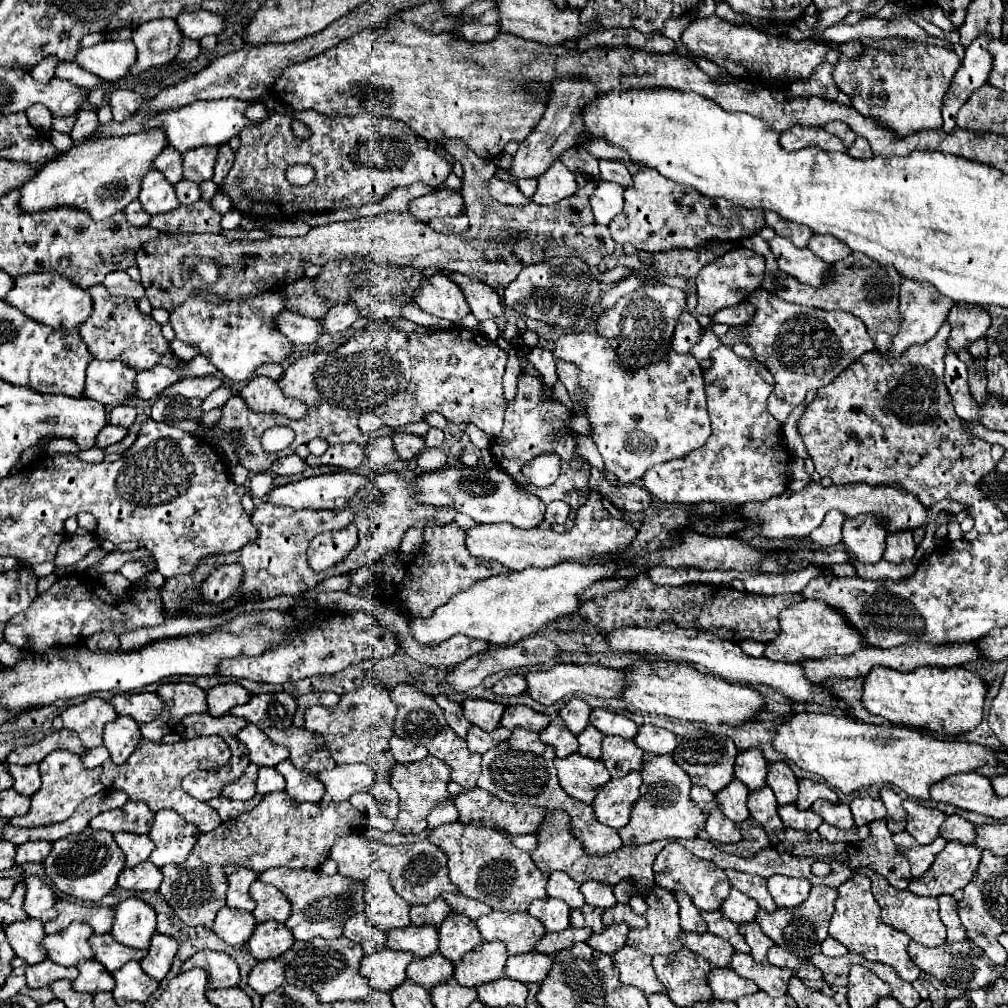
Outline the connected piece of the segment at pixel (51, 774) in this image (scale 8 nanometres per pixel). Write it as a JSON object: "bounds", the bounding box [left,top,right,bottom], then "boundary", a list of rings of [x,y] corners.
{"bounds":[10,749,104,827],"boundary":[[[56,749],[50,755],[46,755],[38,767],[40,767],[40,775],[42,775],[42,787],[32,797],[30,811],[24,817],[10,819],[10,825],[14,825],[14,827],[40,827],[40,825],[52,825],[52,823],[66,821],[84,799],[88,799],[104,789],[104,785],[100,781],[102,767],[88,769],[82,765],[82,759],[70,751]]]}

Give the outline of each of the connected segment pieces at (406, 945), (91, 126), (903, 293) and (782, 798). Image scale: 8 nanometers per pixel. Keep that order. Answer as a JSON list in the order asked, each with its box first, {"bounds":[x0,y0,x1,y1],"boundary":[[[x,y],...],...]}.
[{"bounds":[386,925,438,957],"boundary":[[[408,925],[386,931],[388,949],[410,951],[416,957],[430,957],[438,951],[438,927],[434,925]]]},{"bounds":[68,109,100,145],"boundary":[[[88,109],[88,111],[78,111],[78,121],[76,121],[76,125],[72,127],[72,131],[70,131],[68,135],[70,135],[70,139],[72,139],[76,145],[80,145],[80,143],[84,143],[86,139],[90,139],[98,127],[100,127],[100,123],[98,123],[96,111],[92,111],[92,109]]]},{"bounds":[884,279,952,361],"boundary":[[[902,279],[902,287],[900,287],[900,329],[892,339],[892,347],[890,351],[884,355],[884,361],[892,361],[896,357],[900,357],[902,353],[906,353],[912,345],[922,345],[926,341],[930,341],[936,331],[940,329],[940,325],[946,321],[946,315],[952,307],[952,301],[946,299],[944,295],[938,295],[938,291],[934,291],[934,287],[926,285],[922,287],[922,283],[910,283],[910,279]]]},{"bounds":[766,761,798,805],"boundary":[[[776,761],[768,765],[768,779],[766,785],[774,791],[778,805],[794,803],[798,795],[798,779],[794,777],[792,769],[784,761]]]}]

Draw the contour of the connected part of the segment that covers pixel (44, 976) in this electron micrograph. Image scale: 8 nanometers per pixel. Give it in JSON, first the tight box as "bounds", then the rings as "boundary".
{"bounds":[26,959,78,989],"boundary":[[[44,959],[42,963],[26,967],[28,987],[32,987],[32,989],[50,985],[50,983],[54,983],[58,979],[74,981],[76,977],[78,977],[78,969],[76,967],[62,967],[62,965],[56,965],[54,961],[50,961],[50,959]]]}

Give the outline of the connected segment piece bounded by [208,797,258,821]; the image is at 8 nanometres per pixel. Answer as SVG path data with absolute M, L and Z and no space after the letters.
M216 797L216 799L208 801L208 805L218 811L222 821L226 821L226 819L234 819L234 817L254 809L258 803L254 803L254 799L250 799L250 801L232 801L228 797Z

